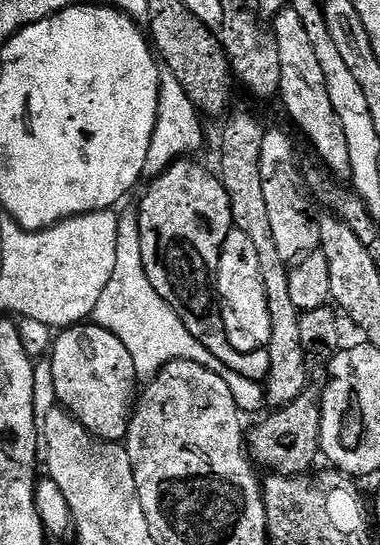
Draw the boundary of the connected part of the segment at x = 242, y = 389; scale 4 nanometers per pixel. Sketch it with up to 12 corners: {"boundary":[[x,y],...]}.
{"boundary":[[137,210],[118,215],[116,269],[92,319],[139,380],[192,361],[228,381],[239,411],[267,406],[152,289]]}

